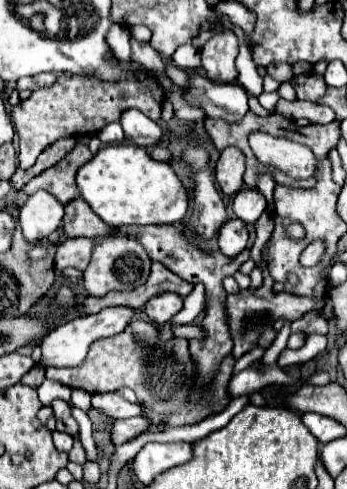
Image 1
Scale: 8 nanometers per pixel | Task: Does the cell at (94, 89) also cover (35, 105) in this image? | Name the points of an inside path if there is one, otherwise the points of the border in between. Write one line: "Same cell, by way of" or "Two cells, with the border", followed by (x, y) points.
Same cell, by way of (53, 102), (46, 104)

